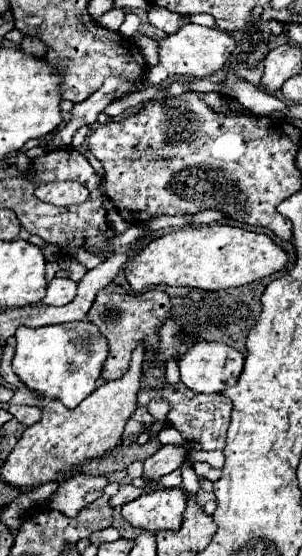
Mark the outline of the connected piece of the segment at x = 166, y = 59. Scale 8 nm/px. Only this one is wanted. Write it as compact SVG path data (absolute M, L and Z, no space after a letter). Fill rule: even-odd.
M194 23L182 25L176 33L168 35L164 39L156 39L156 43L158 43L159 64L149 66L146 74L146 80L153 85L160 84L174 73L194 75L198 79L210 77L210 75L222 71L230 53L236 47L234 39L226 31L220 31L216 27L200 27ZM165 69L168 69L168 74L166 74Z

